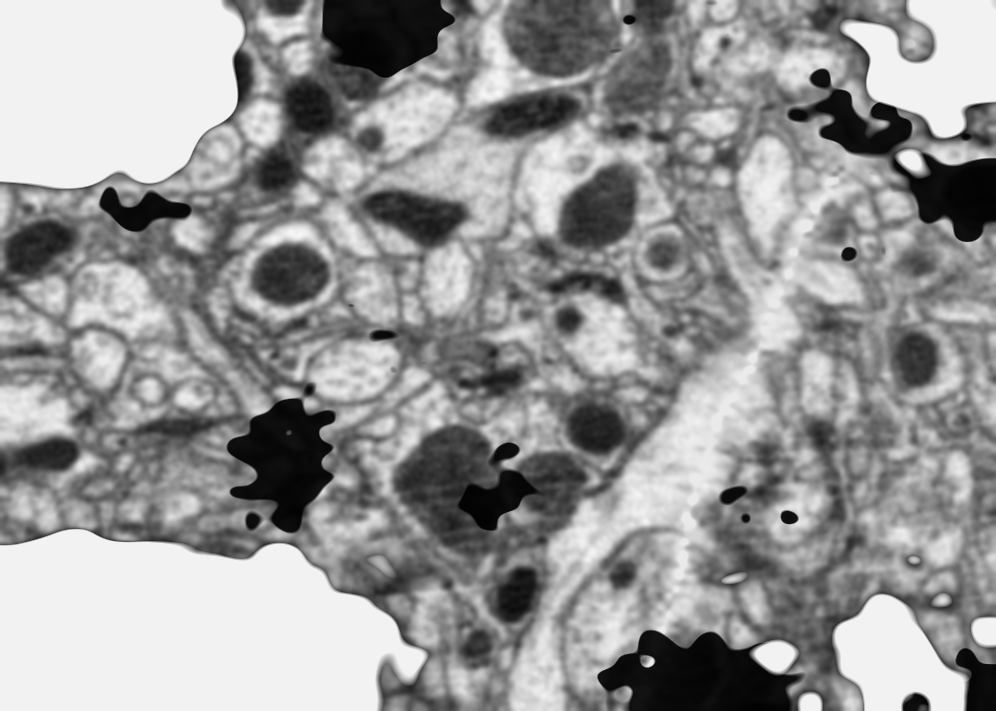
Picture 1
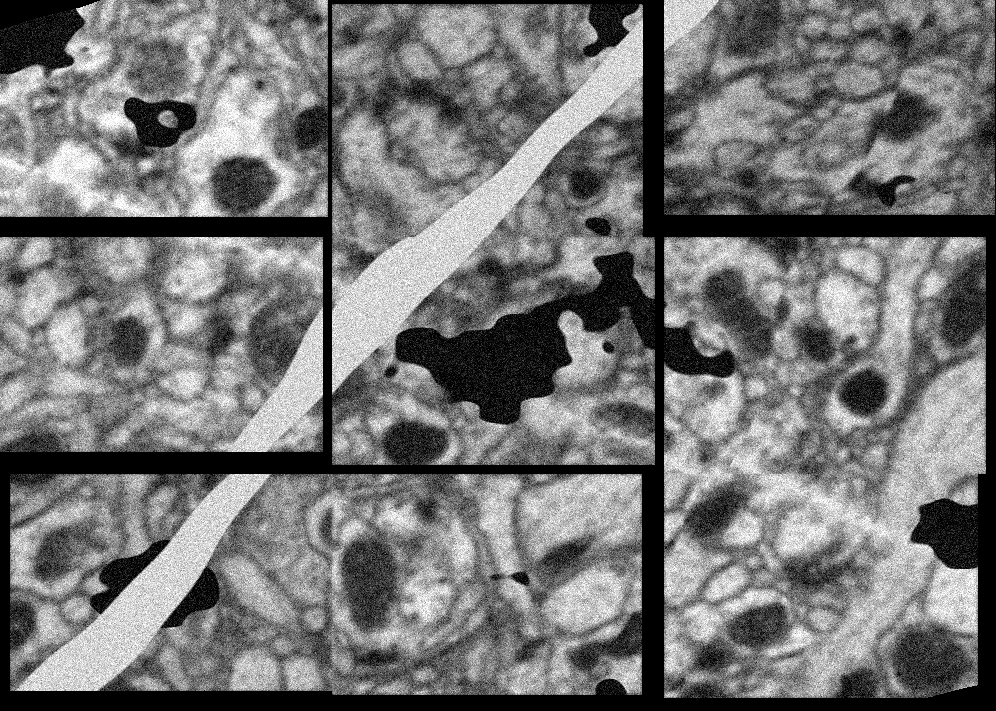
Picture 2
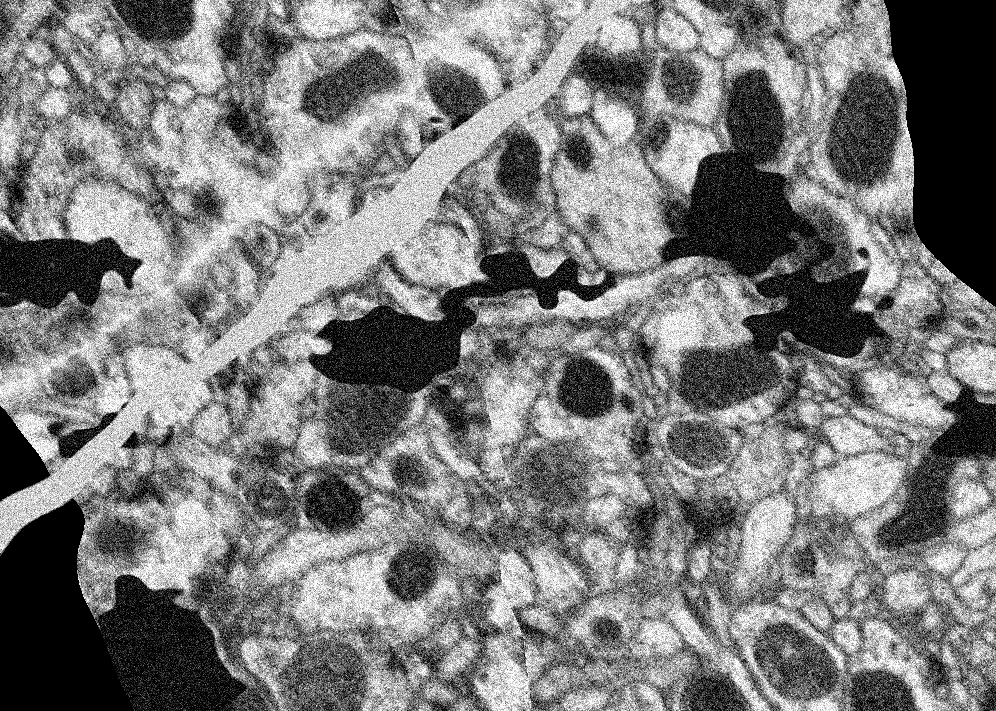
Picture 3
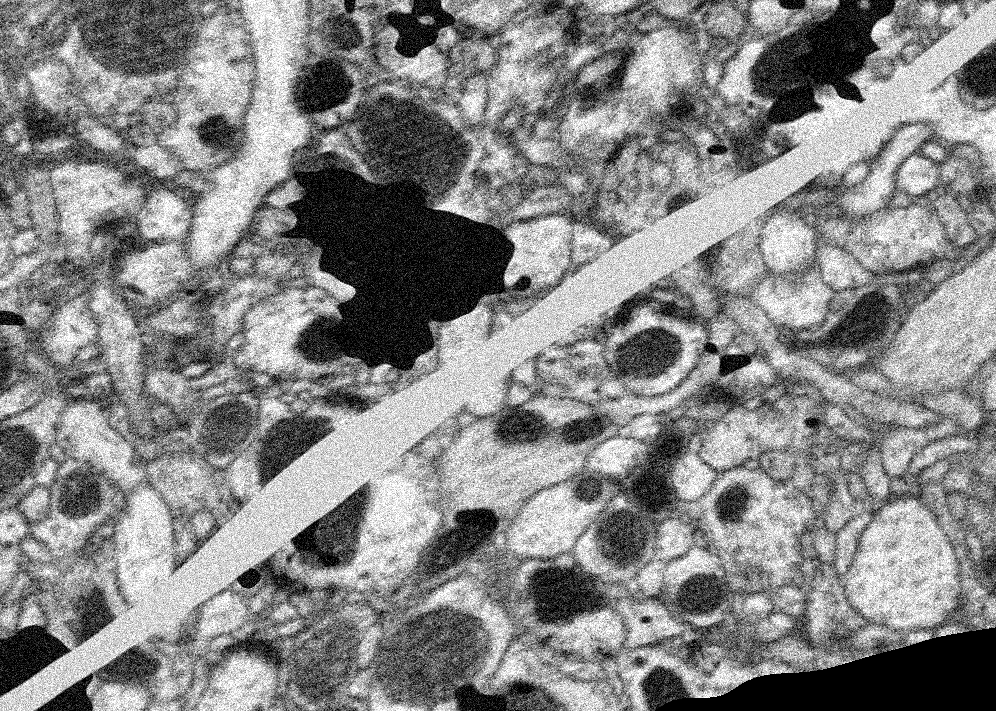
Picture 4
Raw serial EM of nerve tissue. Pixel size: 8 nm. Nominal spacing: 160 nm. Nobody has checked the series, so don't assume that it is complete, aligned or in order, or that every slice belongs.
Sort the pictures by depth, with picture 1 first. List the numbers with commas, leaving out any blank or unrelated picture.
1, 4, 3, 2

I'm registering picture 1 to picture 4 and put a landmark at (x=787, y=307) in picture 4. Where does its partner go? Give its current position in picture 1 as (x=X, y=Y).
(x=122, y=288)

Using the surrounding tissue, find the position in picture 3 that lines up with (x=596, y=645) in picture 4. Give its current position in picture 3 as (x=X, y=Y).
(x=795, y=71)

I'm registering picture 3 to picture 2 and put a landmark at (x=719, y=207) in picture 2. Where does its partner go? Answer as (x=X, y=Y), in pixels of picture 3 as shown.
(x=269, y=136)

